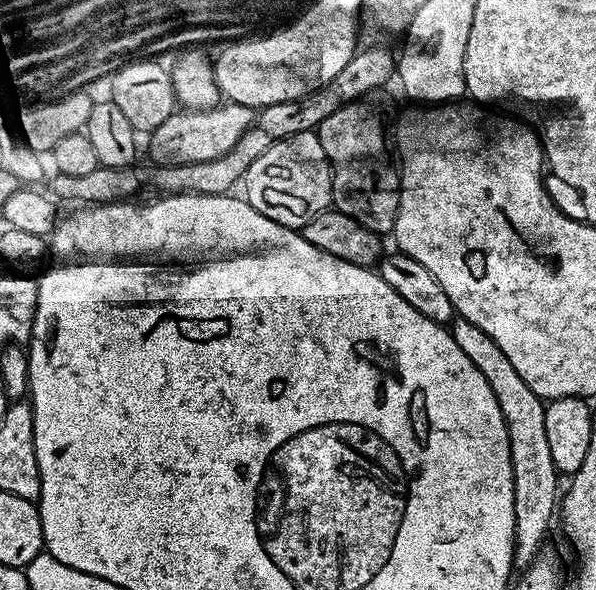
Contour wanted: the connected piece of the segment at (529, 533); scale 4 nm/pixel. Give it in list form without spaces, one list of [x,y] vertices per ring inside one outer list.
[[[454,317],[451,333],[455,344],[463,348],[467,360],[483,372],[487,384],[491,384],[491,392],[495,392],[495,400],[499,400],[499,412],[503,412],[503,420],[507,424],[507,440],[511,444],[511,472],[515,480],[515,544],[513,545],[513,565],[524,568],[543,548],[541,542],[549,530],[549,521],[554,521],[555,511],[559,506],[559,490],[557,494],[557,478],[559,472],[551,460],[551,448],[547,445],[547,424],[545,423],[546,403],[531,388],[519,372],[511,365],[511,360],[503,356],[503,351],[483,328],[475,328],[465,318]]]

